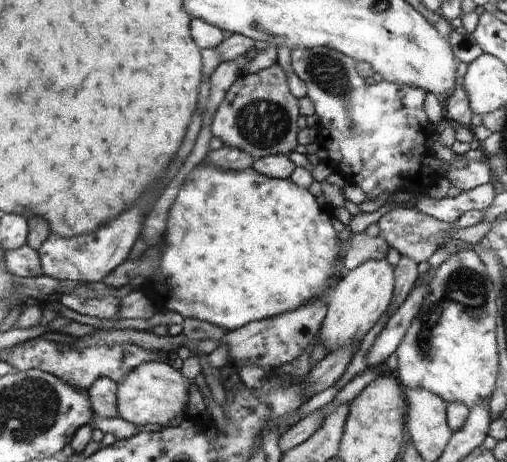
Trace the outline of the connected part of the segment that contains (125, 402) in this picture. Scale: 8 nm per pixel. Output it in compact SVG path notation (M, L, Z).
M152 361L141 365L117 384L118 417L133 422L138 427L144 424L170 426L168 422L182 418L186 410L190 384L192 382L184 378L180 370L168 363Z

